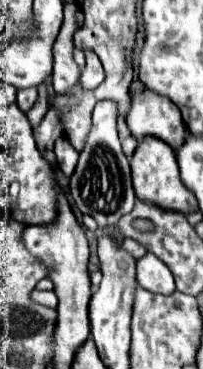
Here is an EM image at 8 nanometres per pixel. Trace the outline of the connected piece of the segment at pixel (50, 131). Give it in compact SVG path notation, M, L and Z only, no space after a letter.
M50 105L48 113L44 115L44 119L40 121L40 125L34 129L34 139L36 145L42 153L42 157L56 167L56 155L54 155L54 141L62 135L62 119L60 119L60 111L56 107Z

